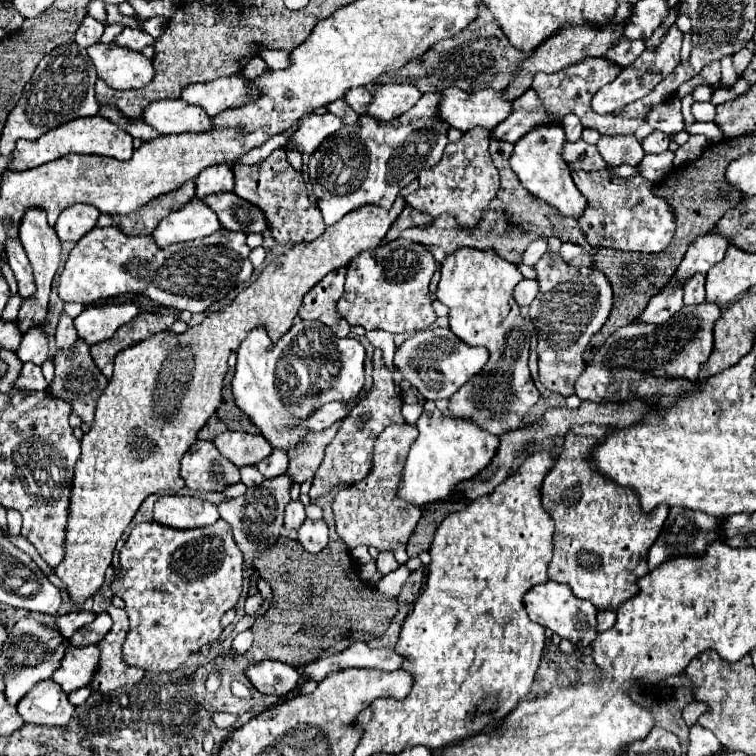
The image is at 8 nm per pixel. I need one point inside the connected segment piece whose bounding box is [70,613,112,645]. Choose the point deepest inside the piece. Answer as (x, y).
(91, 634)

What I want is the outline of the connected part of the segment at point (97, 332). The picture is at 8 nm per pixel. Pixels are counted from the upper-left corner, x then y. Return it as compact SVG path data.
M134 303L120 305L88 305L74 319L78 337L82 337L88 345L106 341L114 335L118 327L132 321L140 313L140 307Z

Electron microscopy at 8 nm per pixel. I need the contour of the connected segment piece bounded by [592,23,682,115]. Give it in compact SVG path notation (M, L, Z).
M676 23L670 27L670 31L666 33L666 39L662 39L662 45L658 45L658 49L646 49L632 65L628 65L612 83L604 85L602 89L596 91L596 95L592 97L592 109L596 113L612 113L636 99L642 99L644 95L648 95L656 83L660 83L668 73L674 71L674 67L680 63L680 47L682 47L682 31L676 27Z

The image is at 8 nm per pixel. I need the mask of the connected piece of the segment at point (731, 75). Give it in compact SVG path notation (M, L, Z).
M726 57L726 59L720 61L720 65L722 65L722 79L720 79L720 81L722 81L724 85L734 87L736 81L738 81L738 75L736 75L736 71L734 71L734 67L732 67L732 59Z

